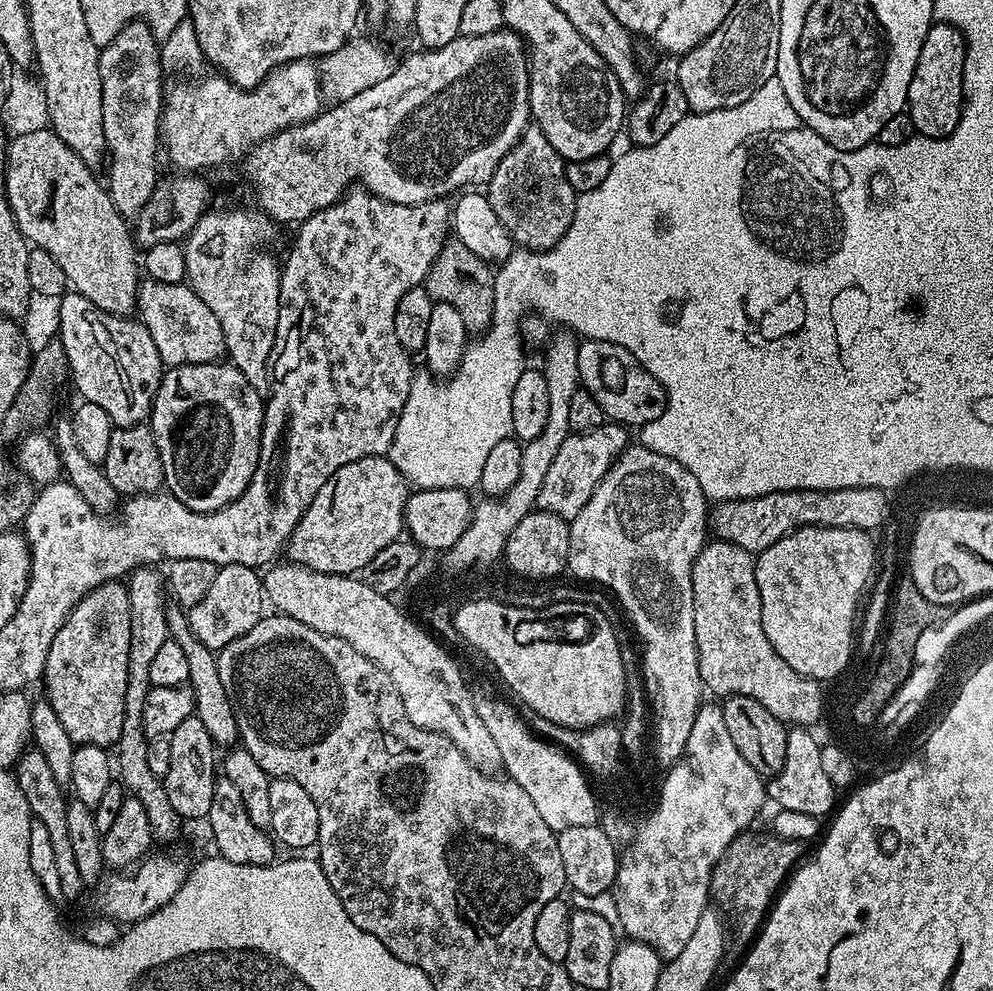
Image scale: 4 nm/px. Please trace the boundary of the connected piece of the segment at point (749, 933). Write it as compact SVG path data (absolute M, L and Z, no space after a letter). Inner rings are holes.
M748 832L736 836L723 852L712 871L709 892L719 907L732 906L736 914L736 934L745 943L751 941L759 931L779 890L801 861L805 848L798 840L784 840L774 836L768 842L760 842L758 837L751 836Z

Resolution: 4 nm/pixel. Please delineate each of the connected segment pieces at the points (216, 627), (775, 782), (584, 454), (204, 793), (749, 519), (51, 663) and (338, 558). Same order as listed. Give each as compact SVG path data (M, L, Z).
M225 564L217 567L216 577L206 598L187 609L190 630L194 632L198 642L202 642L202 646L219 650L242 638L246 630L254 630L254 626L262 619L265 611L263 608L266 608L266 597L261 573L241 564Z
M796 726L789 731L786 738L786 762L782 770L771 777L772 781L770 779L767 781L766 792L771 803L773 800L781 809L824 818L837 807L838 789L831 784L826 778L825 771L822 770L819 753L821 741L816 741L808 732L811 731L804 726Z
M615 422L605 423L603 428L595 428L589 432L572 432L566 442L558 449L550 470L546 470L546 478L542 482L542 490L538 490L536 508L541 512L558 514L558 518L571 521L590 502L590 496L602 482L602 478L610 470L612 461L620 457L620 453L629 447L629 429Z
M195 714L187 716L168 737L170 742L170 770L162 777L166 798L170 798L170 806L180 815L181 821L207 821L210 814L210 802L214 802L214 782L218 778L218 748L213 744L210 734L206 734L206 726Z
M858 486L846 490L786 490L749 500L719 501L710 512L710 532L715 539L726 540L729 544L742 546L742 550L758 554L774 546L778 538L789 536L797 528L853 528L869 534L875 533L875 528L876 531L883 529L886 524L889 509L888 494L883 493L882 490L871 489L870 486Z
M107 580L72 608L46 654L43 695L70 734L72 743L111 749L122 734L130 654L130 598L120 580Z
M387 455L358 458L342 466L314 494L286 545L291 563L335 576L359 573L386 546L401 539L410 485Z

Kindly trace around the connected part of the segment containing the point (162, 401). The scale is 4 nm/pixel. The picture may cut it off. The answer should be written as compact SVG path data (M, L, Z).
M231 362L169 367L160 379L150 417L150 427L158 442L158 454L162 454L164 488L195 512L217 512L242 496L258 466L264 405L261 393L246 382Z

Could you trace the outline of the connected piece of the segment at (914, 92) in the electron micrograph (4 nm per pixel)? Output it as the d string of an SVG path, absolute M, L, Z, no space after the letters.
M933 23L922 42L922 51L918 54L918 66L914 66L914 78L910 78L906 111L912 119L912 127L921 136L941 140L948 136L960 121L964 109L964 91L962 90L962 66L964 65L964 35L949 24Z

